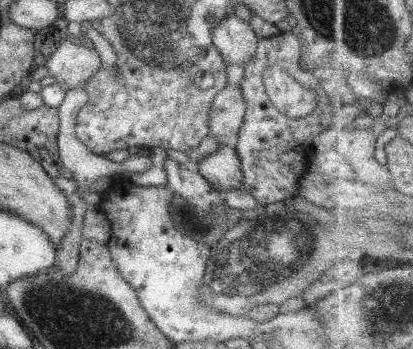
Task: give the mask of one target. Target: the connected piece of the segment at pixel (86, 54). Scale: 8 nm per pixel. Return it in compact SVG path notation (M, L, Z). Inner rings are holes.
M76 38L63 41L45 66L48 68L47 75L53 76L55 83L70 90L83 86L91 75L105 64L101 62L101 57L94 47Z

